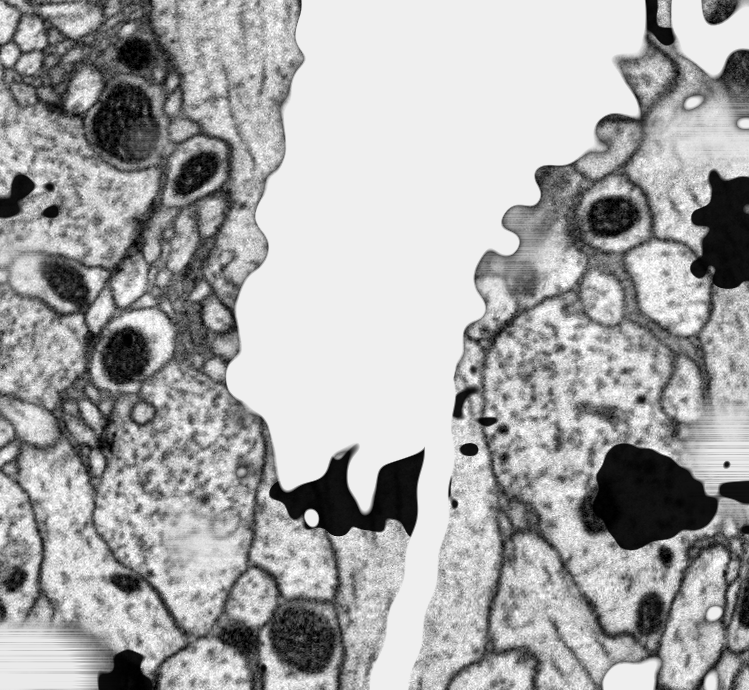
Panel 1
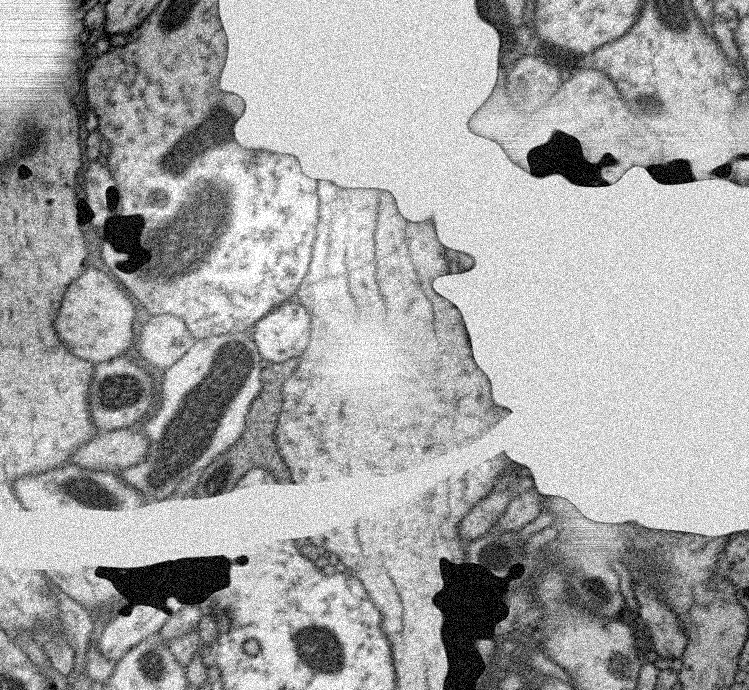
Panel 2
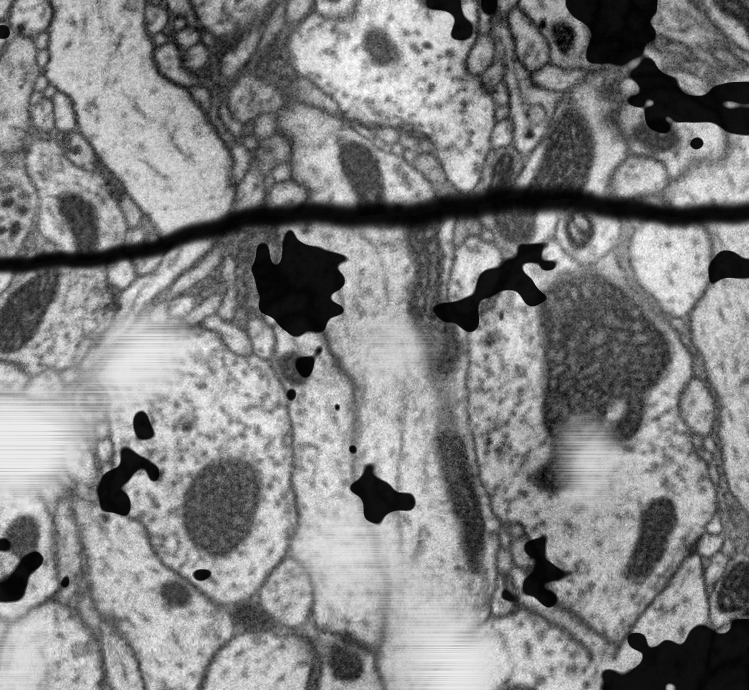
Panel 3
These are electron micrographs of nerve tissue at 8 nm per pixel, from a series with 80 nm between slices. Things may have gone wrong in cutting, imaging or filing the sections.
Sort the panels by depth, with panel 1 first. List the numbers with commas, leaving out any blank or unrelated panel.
1, 2, 3

